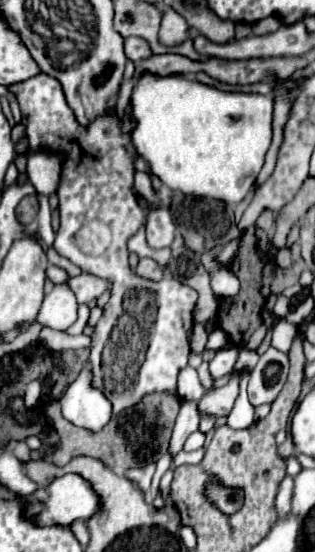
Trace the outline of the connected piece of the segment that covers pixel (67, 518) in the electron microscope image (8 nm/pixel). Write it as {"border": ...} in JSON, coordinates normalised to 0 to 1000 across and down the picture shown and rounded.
{"border":[[[203,859],[190,866],[171,866],[152,880],[121,884],[114,891],[70,899],[70,917],[121,906],[133,913],[133,928],[102,935],[102,949],[114,953],[203,953],[222,957],[229,946],[260,942],[279,946],[311,924],[317,924],[317,899],[298,891],[292,877],[260,866],[254,859]]]}

